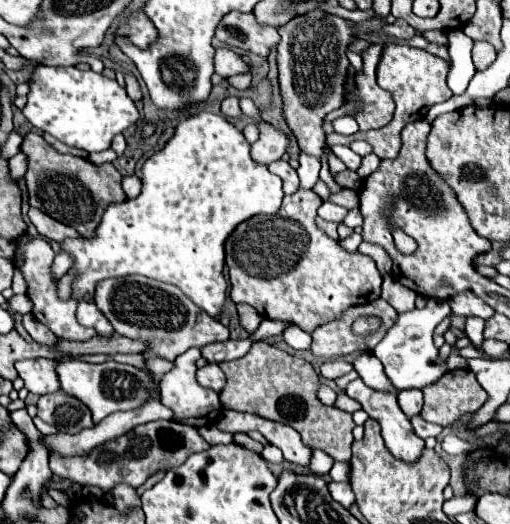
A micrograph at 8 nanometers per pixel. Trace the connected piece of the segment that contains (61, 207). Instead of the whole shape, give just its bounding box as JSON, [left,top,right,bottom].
[21,132,127,236]

